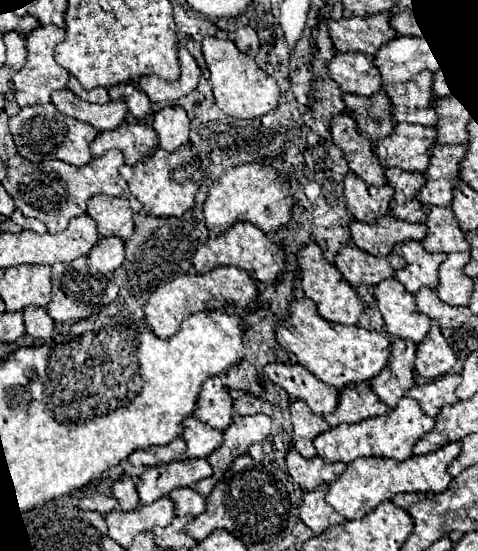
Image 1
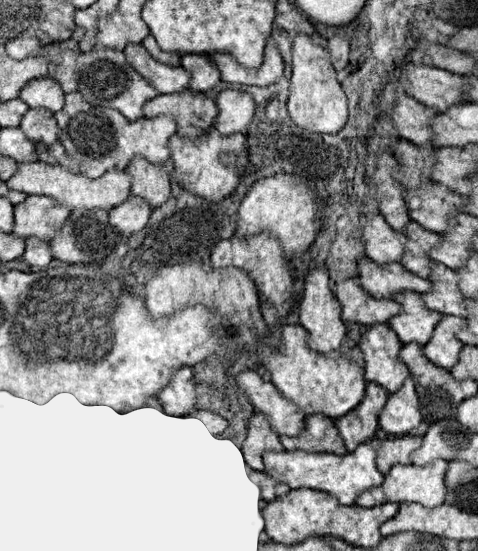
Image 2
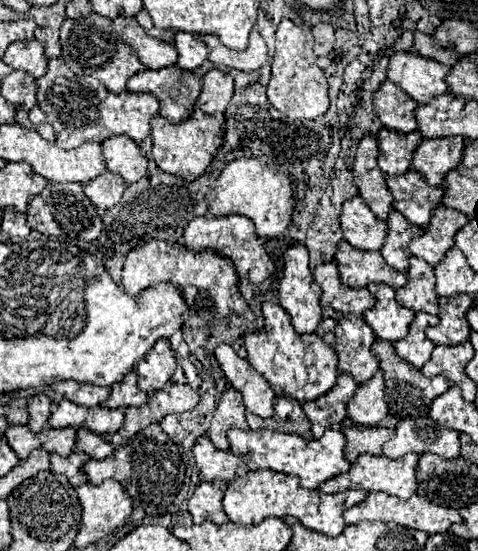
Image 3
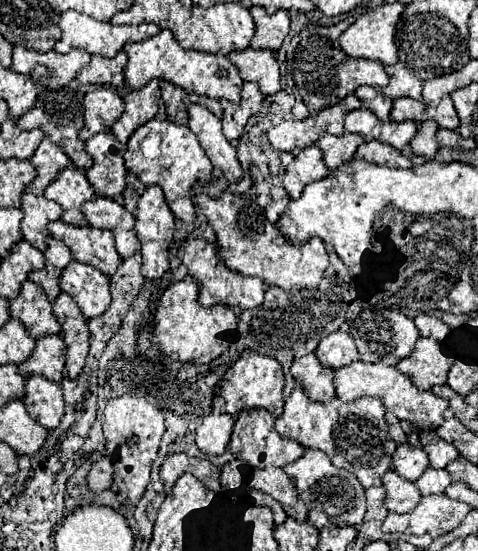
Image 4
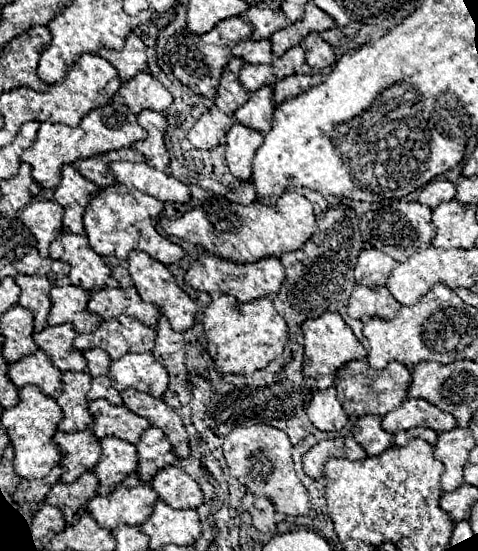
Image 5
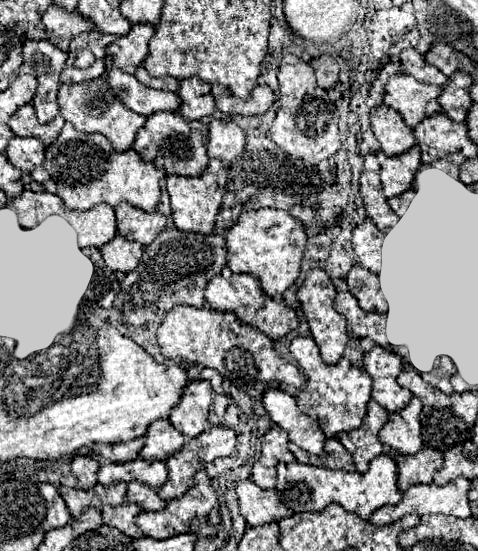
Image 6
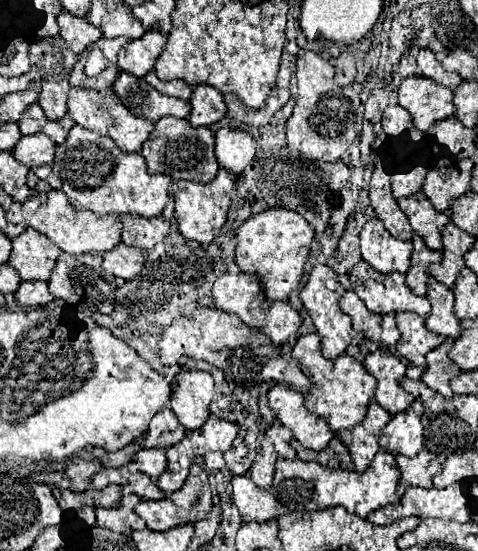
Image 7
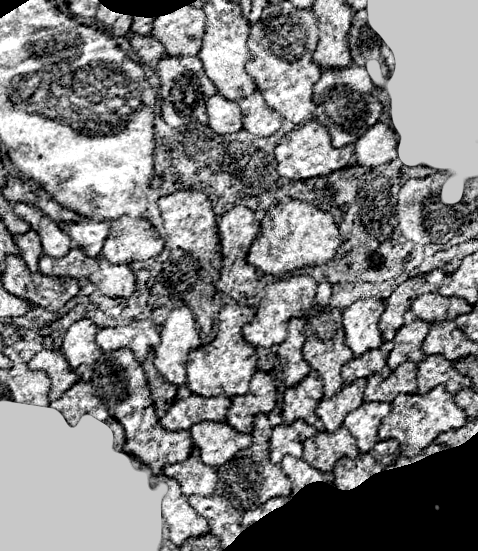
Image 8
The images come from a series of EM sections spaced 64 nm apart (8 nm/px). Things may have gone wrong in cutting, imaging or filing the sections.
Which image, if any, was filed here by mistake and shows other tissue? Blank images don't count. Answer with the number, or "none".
none

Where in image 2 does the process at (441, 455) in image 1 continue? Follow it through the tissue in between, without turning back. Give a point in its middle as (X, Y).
(303, 513)

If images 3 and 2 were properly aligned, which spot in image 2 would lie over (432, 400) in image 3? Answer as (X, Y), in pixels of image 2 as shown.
(462, 401)

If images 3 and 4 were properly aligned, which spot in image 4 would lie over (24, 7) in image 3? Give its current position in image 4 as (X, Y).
(393, 542)

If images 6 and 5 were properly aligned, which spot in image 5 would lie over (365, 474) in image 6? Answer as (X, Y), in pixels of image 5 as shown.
(61, 165)

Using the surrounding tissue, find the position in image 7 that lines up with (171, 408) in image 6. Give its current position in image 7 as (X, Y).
(173, 401)

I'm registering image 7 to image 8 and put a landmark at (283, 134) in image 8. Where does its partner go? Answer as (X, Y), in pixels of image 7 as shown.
(171, 220)

